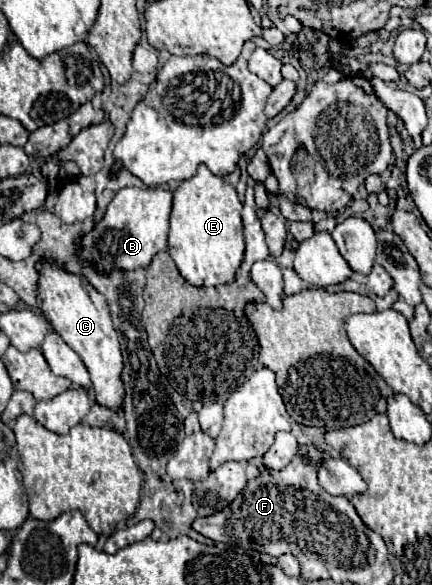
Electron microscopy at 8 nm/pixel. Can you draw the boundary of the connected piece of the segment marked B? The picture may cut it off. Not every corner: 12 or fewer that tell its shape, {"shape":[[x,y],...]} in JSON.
{"shape":[[124,187],[82,237],[98,271],[166,251],[172,191]]}

